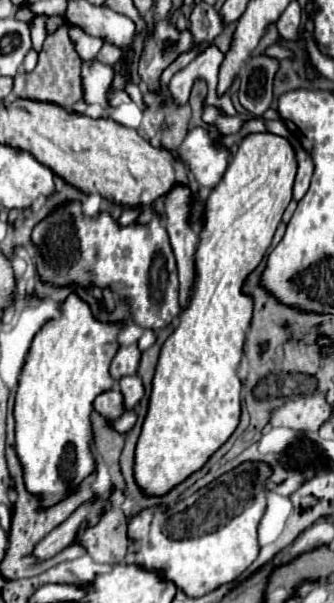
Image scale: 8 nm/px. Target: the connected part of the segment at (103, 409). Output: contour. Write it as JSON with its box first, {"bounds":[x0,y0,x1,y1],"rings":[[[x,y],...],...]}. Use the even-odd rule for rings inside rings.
{"bounds":[94,388,124,420],"rings":[[[112,388],[110,392],[104,392],[94,400],[94,410],[100,412],[108,420],[116,420],[124,414],[124,398],[118,388]]]}

